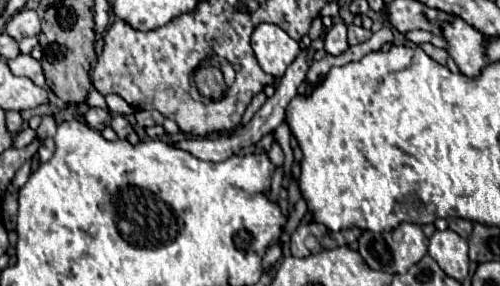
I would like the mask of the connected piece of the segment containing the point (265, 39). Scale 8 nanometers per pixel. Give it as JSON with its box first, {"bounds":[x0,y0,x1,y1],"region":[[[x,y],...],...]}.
{"bounds":[252,23,300,79],"region":[[[260,23],[252,33],[252,49],[260,67],[280,79],[286,67],[296,59],[300,45],[278,25]]]}

